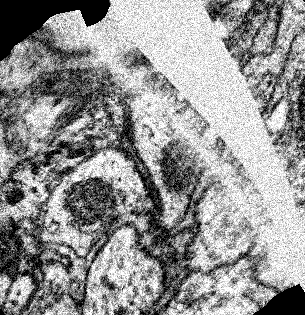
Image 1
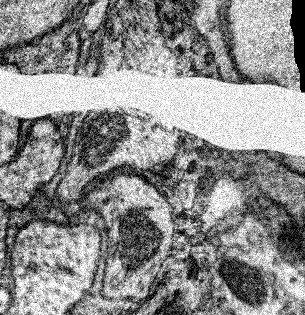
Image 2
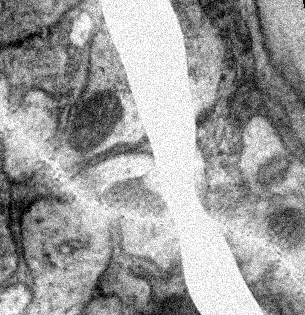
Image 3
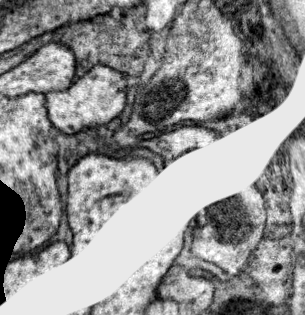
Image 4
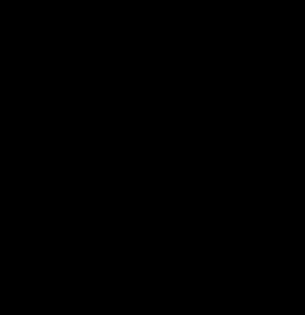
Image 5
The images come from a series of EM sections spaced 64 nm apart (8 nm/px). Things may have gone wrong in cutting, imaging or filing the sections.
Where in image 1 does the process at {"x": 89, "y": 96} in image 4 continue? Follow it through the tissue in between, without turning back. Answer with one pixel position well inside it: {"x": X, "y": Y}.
{"x": 219, "y": 208}

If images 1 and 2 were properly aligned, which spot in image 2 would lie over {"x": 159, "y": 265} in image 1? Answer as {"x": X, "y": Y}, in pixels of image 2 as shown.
{"x": 38, "y": 221}

